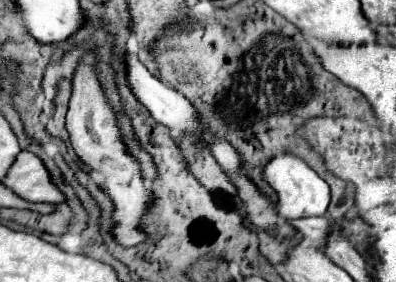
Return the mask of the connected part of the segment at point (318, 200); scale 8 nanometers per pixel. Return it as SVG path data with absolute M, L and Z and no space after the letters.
M277 155L271 159L265 167L265 181L277 191L277 205L279 213L289 219L301 219L301 217L321 217L329 209L329 185L301 159L295 155Z

